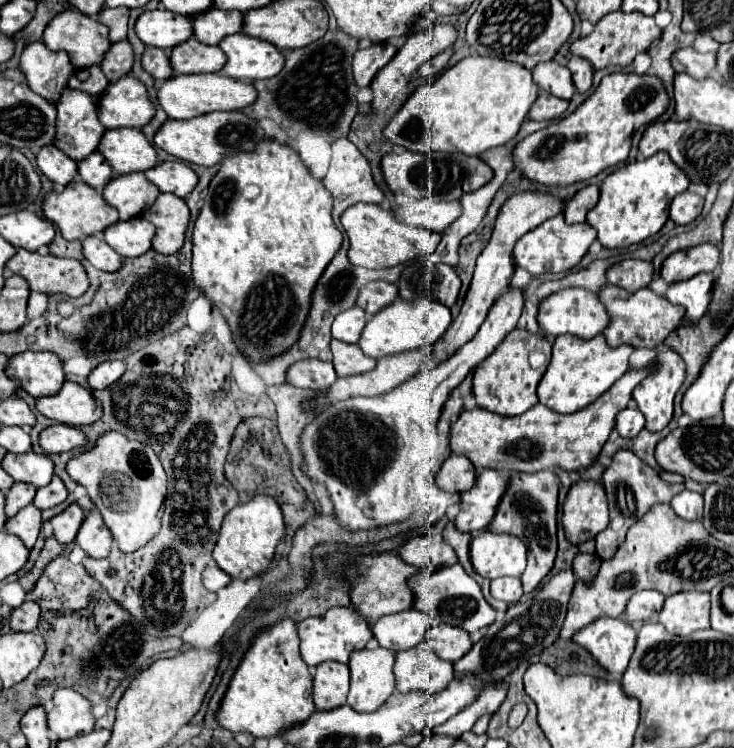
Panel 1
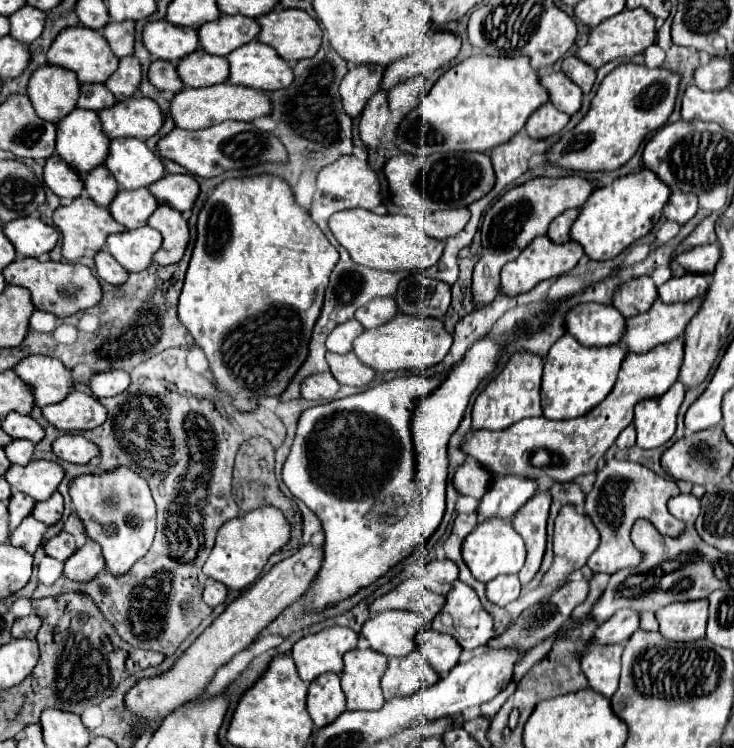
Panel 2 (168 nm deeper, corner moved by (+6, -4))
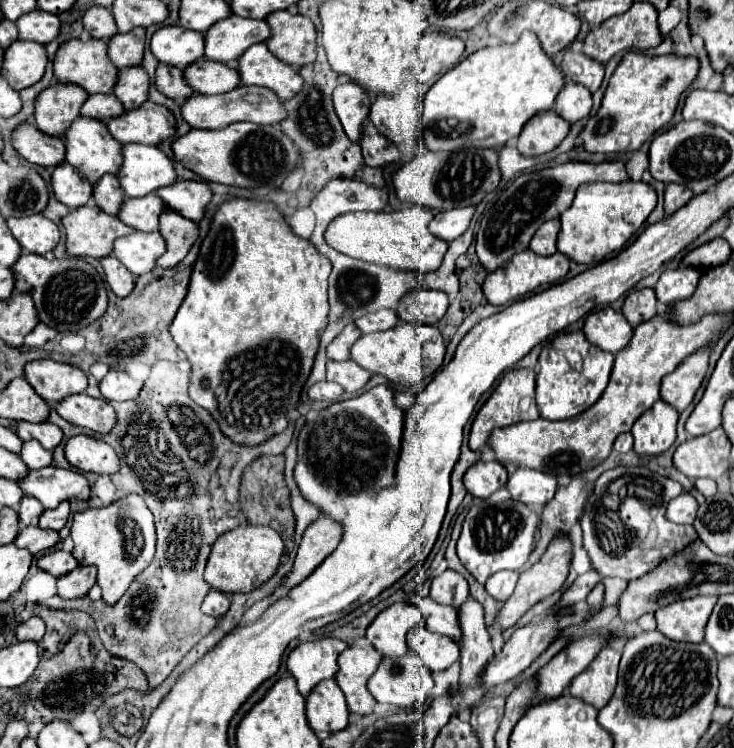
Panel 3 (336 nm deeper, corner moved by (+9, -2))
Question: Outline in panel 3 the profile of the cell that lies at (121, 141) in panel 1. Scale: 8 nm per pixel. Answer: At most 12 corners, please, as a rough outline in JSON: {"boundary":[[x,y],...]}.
{"boundary":[[124,144],[116,176],[124,194],[144,196],[176,180],[156,146]]}

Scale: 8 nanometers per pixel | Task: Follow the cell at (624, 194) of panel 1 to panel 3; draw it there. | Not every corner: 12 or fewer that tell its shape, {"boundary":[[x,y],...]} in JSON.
{"boundary":[[646,182],[584,184],[558,250],[602,262],[656,208]]}

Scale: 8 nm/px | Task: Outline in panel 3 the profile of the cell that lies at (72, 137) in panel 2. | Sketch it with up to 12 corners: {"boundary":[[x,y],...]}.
{"boundary":[[78,116],[66,162],[88,182],[116,174],[122,144],[104,122]]}

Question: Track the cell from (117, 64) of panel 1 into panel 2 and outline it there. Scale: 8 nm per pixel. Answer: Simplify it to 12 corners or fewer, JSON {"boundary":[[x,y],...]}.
{"boundary":[[121,58],[117,72],[105,82],[117,100],[135,96],[141,64]]}

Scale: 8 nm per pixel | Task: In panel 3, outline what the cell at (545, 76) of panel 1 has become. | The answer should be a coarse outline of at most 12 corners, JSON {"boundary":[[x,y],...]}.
{"boundary":[[568,80],[554,110],[570,124],[592,110],[592,94]]}

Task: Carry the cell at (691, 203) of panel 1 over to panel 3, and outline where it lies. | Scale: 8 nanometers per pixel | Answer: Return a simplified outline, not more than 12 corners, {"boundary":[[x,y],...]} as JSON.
{"boundary":[[668,184],[664,210],[674,214],[692,200],[692,190],[680,184]]}

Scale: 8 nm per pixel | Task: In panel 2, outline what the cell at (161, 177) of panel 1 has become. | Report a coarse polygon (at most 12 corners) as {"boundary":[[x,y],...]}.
{"boundary":[[167,174],[149,192],[181,214],[191,212],[199,184]]}

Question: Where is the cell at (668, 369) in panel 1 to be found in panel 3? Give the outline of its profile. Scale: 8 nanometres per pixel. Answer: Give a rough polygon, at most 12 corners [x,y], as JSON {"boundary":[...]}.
{"boundary":[[658,400],[632,426],[636,454],[676,440],[678,412]]}

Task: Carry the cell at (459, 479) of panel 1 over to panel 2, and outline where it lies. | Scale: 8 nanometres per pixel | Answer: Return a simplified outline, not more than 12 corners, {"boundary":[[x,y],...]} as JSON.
{"boundary":[[475,458],[455,472],[459,494],[481,500],[493,476]]}

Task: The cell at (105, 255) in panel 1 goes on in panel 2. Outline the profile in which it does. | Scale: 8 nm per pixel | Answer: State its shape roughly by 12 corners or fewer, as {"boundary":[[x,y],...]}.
{"boundary":[[97,252],[99,278],[125,284],[129,272],[109,252]]}

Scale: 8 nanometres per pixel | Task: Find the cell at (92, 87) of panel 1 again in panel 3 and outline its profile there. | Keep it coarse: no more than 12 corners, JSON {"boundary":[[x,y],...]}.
{"boundary":[[92,94],[80,114],[108,120],[124,114],[114,94]]}

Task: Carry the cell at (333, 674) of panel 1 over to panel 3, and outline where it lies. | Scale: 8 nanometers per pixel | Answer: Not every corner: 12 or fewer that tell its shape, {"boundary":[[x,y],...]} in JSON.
{"boundary":[[322,680],[306,698],[312,730],[348,726],[344,692]]}

